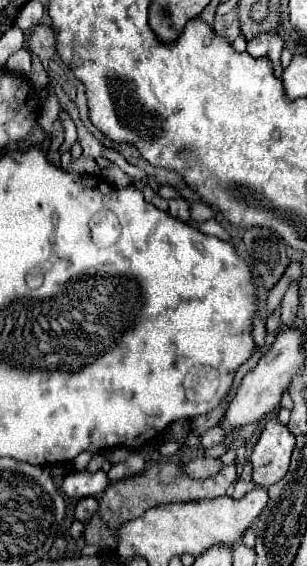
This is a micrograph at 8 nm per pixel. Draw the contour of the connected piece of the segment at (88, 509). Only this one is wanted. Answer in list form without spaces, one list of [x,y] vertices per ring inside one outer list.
[[[82,498],[78,504],[76,504],[76,512],[74,512],[74,516],[76,516],[76,520],[80,520],[80,522],[88,522],[90,520],[90,516],[94,514],[98,510],[98,500],[96,498]]]

